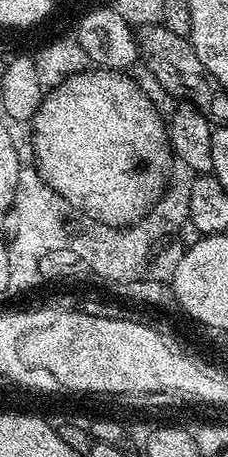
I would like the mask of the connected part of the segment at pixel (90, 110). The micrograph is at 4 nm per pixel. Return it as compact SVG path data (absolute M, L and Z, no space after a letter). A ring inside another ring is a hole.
M87 69L68 77L60 85L49 88L43 94L40 109L32 120L34 127L34 159L38 162L38 171L43 175L45 186L52 188L60 197L67 199L72 205L80 205L80 209L91 211L98 219L106 219L111 225L125 225L128 221L144 218L153 210L154 204L167 191L167 179L170 176L172 152L170 150L170 132L167 120L162 119L158 107L146 96L146 91L126 71L109 69Z

